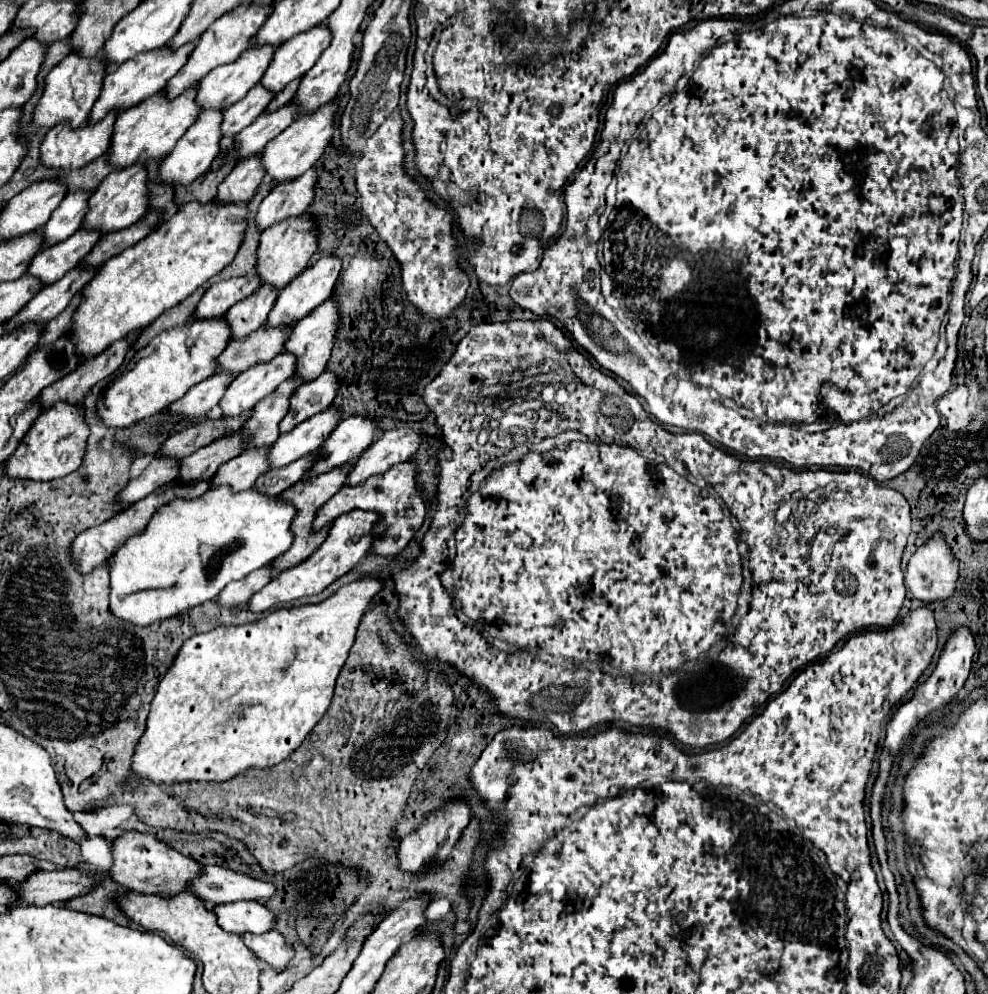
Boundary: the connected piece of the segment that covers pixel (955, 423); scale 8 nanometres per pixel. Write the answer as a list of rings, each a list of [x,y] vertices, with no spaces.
[[[960,385],[958,389],[946,393],[938,401],[938,411],[948,421],[948,429],[958,431],[958,429],[966,427],[968,421],[970,421],[970,415],[968,415],[968,391],[966,391],[966,387]]]

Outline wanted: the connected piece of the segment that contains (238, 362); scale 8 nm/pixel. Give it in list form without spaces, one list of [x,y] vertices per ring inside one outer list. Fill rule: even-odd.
[[[256,329],[244,341],[230,341],[222,355],[216,359],[218,373],[226,371],[232,375],[244,373],[260,361],[270,361],[278,353],[282,353],[282,345],[286,341],[286,333],[290,329]]]

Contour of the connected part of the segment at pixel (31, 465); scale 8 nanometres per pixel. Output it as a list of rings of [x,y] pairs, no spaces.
[[[56,403],[34,421],[30,431],[18,443],[16,451],[2,463],[4,475],[10,479],[34,479],[34,481],[50,481],[64,477],[80,467],[88,435],[90,433],[88,425],[84,423],[82,407]]]

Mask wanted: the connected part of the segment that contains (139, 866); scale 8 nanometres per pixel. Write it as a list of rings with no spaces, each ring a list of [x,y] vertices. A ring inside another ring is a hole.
[[[134,829],[124,831],[120,837],[112,841],[112,857],[114,857],[114,863],[108,869],[110,877],[118,885],[130,891],[138,891],[138,893],[154,893],[154,895],[164,895],[164,897],[182,893],[190,885],[192,877],[200,871],[200,865],[196,865],[194,859],[164,845],[154,835],[140,833]]]

